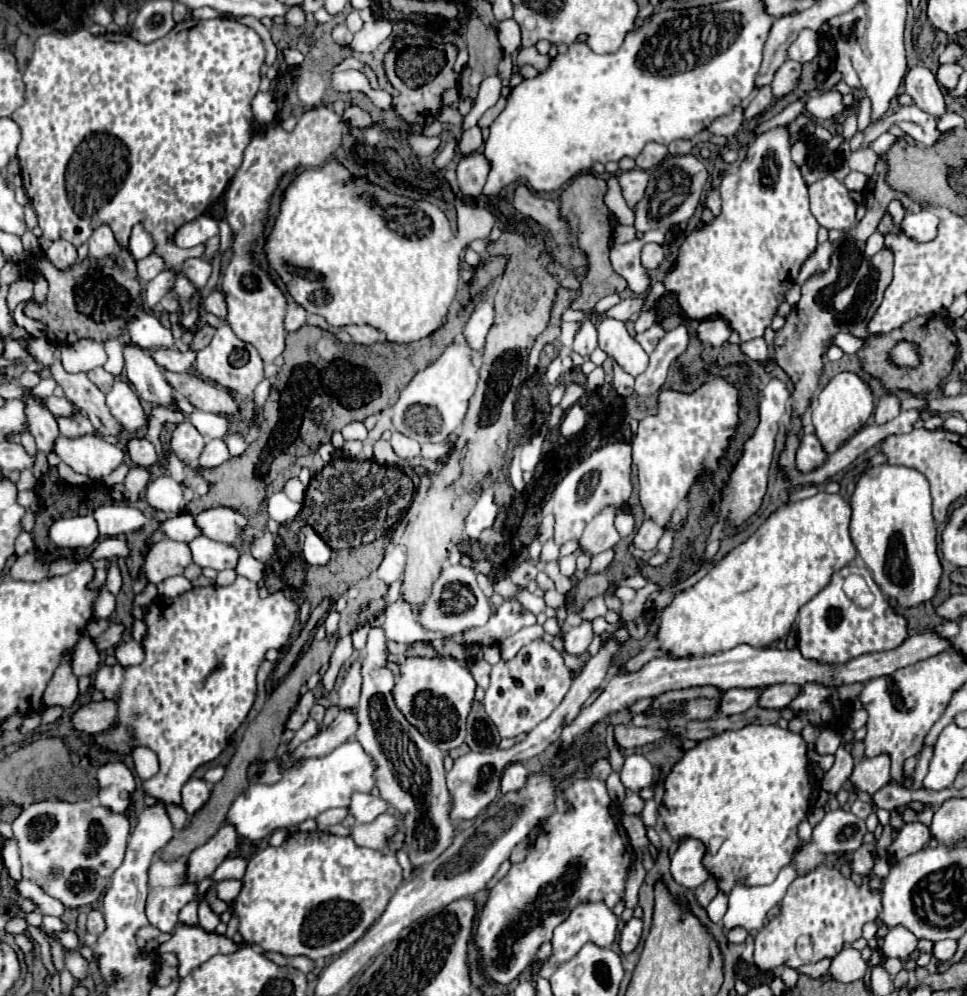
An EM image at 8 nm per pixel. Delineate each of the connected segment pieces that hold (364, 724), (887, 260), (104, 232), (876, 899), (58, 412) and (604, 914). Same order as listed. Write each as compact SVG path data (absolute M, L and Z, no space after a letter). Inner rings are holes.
M373 627L369 631L367 645L363 651L363 661L361 661L361 677L363 677L363 687L361 687L361 701L357 707L359 727L355 731L355 739L361 743L361 747L373 761L373 767L375 767L373 775L375 775L377 787L381 791L381 797L405 817L405 851L409 853L413 867L419 867L419 865L425 865L425 863L437 859L451 845L451 841L455 837L453 823L449 821L449 793L447 793L447 785L445 785L443 753L433 743L429 743L405 719L405 715L395 705L395 697L393 697L395 677L387 669L387 637L381 627Z
M883 247L879 253L875 253L875 255L871 257L871 265L879 271L879 285L877 285L877 299L873 301L867 317L871 317L871 315L875 313L875 309L877 309L879 303L881 303L881 297L883 297L887 285L889 285L891 279L893 279L893 253L891 253L891 249Z
M109 225L97 227L89 237L89 257L103 259L103 257L109 257L113 251L115 251L113 231L109 229Z
M819 865L809 877L797 877L781 901L781 915L771 919L771 923L755 935L755 965L763 971L773 971L785 965L801 967L827 957L833 959L843 945L861 937L861 929L867 921L875 921L881 913L881 893L873 893L869 881L871 877L863 877L863 885L857 887L851 879L845 879L839 869L827 865ZM799 939L811 943L809 959L799 955Z
M35 395L35 399L37 399L39 403L43 403L43 405L51 411L51 415L53 415L55 419L71 417L71 415L75 413L75 403L69 401L67 397L55 397L55 395L51 395L51 397L37 397L37 395Z
M583 903L577 905L571 915L567 917L565 923L561 923L551 939L553 945L553 953L547 959L547 963L539 969L537 977L549 977L555 967L559 967L561 963L565 963L569 957L573 957L573 953L577 953L585 943L595 943L597 947L611 947L615 941L615 933L617 933L617 917L613 915L613 911L605 905L605 903Z

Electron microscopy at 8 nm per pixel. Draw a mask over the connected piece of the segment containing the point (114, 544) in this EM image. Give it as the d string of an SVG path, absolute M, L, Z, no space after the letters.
M109 537L103 539L101 543L97 543L97 549L93 551L93 555L89 557L89 561L97 561L97 559L113 559L113 557L127 557L129 549L125 539L117 539L117 537Z

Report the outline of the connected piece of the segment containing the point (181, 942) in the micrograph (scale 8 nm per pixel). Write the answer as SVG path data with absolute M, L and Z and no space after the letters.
M179 923L167 943L162 943L159 948L150 952L148 956L162 953L173 953L181 963L181 977L187 977L193 969L197 969L201 963L209 961L213 955L223 953L231 955L245 947L249 943L235 943L227 935L219 933L207 933L199 925L185 925Z

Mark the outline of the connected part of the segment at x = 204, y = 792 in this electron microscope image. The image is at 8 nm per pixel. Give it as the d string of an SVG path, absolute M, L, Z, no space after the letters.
M191 777L183 789L181 789L182 807L189 815L197 812L203 805L205 805L205 797L209 797L209 787L203 779Z

